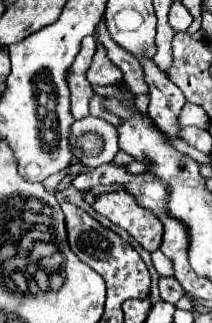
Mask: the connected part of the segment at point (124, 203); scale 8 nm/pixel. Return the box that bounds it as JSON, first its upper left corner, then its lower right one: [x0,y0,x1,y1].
[92,190,162,252]

